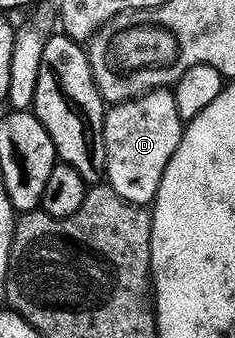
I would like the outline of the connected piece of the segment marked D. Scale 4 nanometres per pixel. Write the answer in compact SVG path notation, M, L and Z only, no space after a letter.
M169 88L155 89L135 101L113 106L104 123L106 181L110 188L128 203L153 206L164 171L168 171L168 163L172 163L172 155L176 155L180 147L183 132L184 123L176 111L176 99Z

